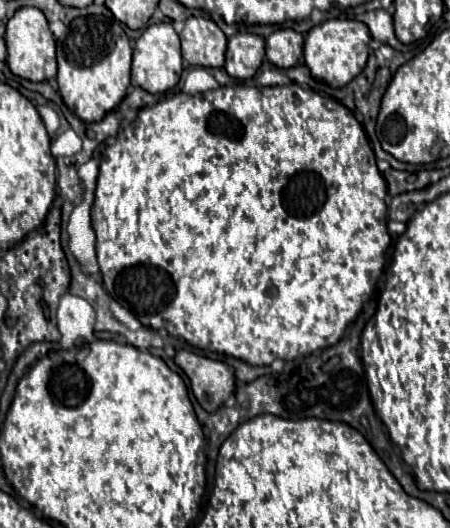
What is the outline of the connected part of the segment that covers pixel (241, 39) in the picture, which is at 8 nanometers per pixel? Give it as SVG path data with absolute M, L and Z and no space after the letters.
M235 34L227 42L225 70L229 76L249 80L265 58L265 40L257 34Z

